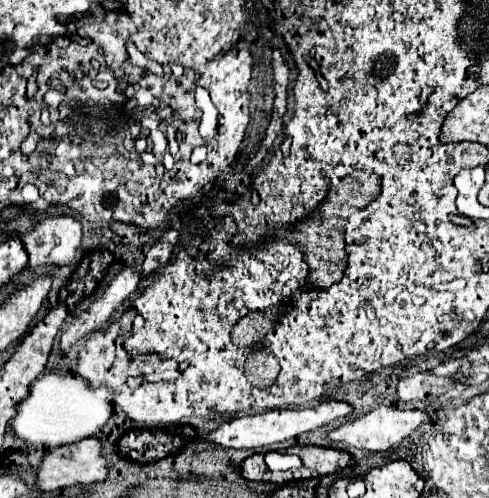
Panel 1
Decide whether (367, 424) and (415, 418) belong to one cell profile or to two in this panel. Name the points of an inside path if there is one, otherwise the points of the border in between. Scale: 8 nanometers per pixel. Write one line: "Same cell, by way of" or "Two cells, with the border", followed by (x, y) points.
Same cell, by way of (387, 424)

